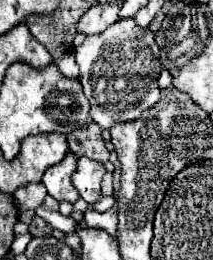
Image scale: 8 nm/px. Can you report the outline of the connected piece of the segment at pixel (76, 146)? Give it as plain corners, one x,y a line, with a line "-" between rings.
89,123
85,129
75,129
67,135
69,149
75,157
89,157
101,163
109,161
109,151
105,149
105,141
101,139
101,129
95,123

